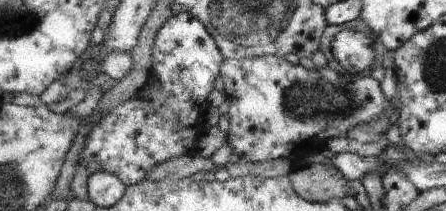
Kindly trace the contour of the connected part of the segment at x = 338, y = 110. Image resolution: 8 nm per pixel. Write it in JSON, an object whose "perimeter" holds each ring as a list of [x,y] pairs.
{"perimeter":[[[266,56],[242,61],[225,58],[220,66],[220,76],[225,84],[224,94],[229,99],[229,131],[226,141],[243,161],[265,163],[275,159],[291,159],[302,154],[324,149],[334,138],[348,138],[349,131],[359,125],[378,121],[391,105],[383,94],[381,85],[369,74],[343,73],[330,69],[305,69],[292,65],[284,58]]]}

